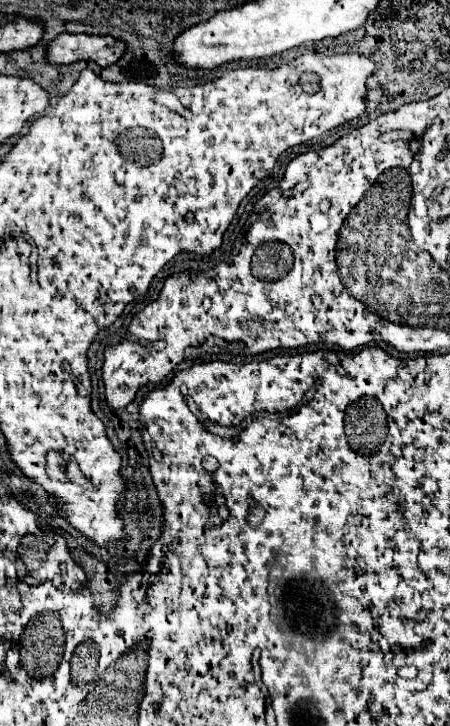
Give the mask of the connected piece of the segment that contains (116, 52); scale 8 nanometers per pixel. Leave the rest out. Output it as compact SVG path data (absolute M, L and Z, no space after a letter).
M59 34L45 46L45 60L49 64L71 64L79 60L93 60L99 66L111 66L125 52L123 42L111 36L87 34Z

